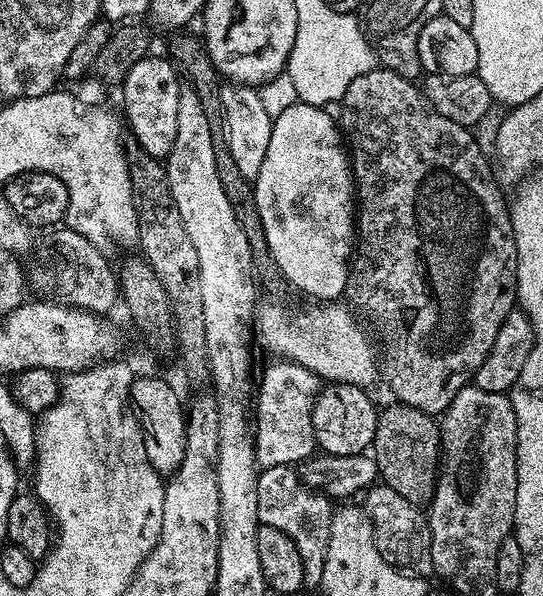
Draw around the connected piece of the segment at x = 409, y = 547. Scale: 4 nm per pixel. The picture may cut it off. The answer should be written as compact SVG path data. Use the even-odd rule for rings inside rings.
M375 484L365 491L364 513L370 519L374 547L389 566L399 572L409 572L415 576L434 574L430 555L430 524L427 515L419 507L412 505L400 492L392 492L385 484Z

